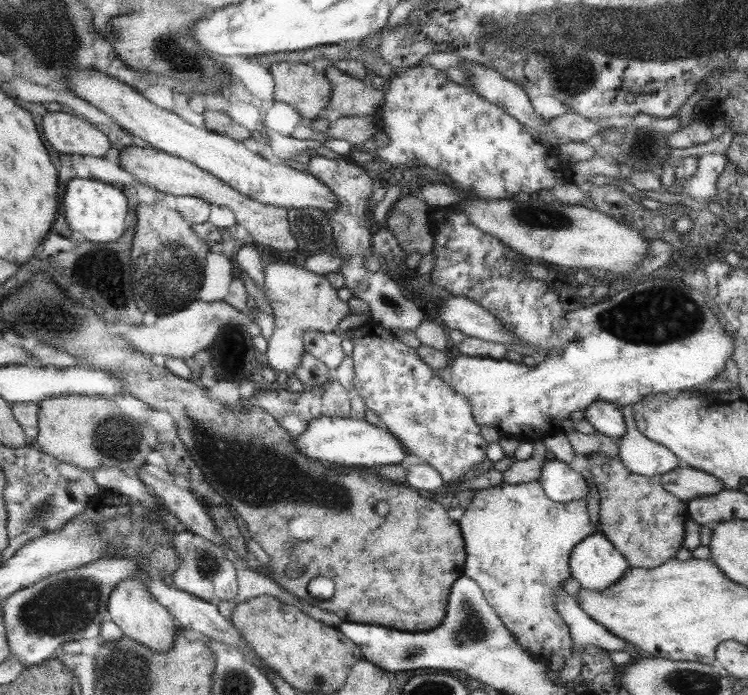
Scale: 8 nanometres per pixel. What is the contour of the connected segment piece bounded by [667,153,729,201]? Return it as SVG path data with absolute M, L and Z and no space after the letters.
M707 153L700 157L698 171L692 177L684 179L684 183L674 183L668 187L667 192L686 194L697 201L706 200L716 196L716 178L722 174L728 157L721 153Z

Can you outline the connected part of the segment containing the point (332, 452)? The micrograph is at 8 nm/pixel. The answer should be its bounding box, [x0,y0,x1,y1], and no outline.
[293,417,406,468]

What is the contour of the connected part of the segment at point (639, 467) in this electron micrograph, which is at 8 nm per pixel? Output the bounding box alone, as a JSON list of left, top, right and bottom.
[617,406,679,478]

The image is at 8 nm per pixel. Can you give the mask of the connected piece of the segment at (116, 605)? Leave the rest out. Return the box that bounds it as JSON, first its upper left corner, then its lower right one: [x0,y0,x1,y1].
[108,578,178,652]

